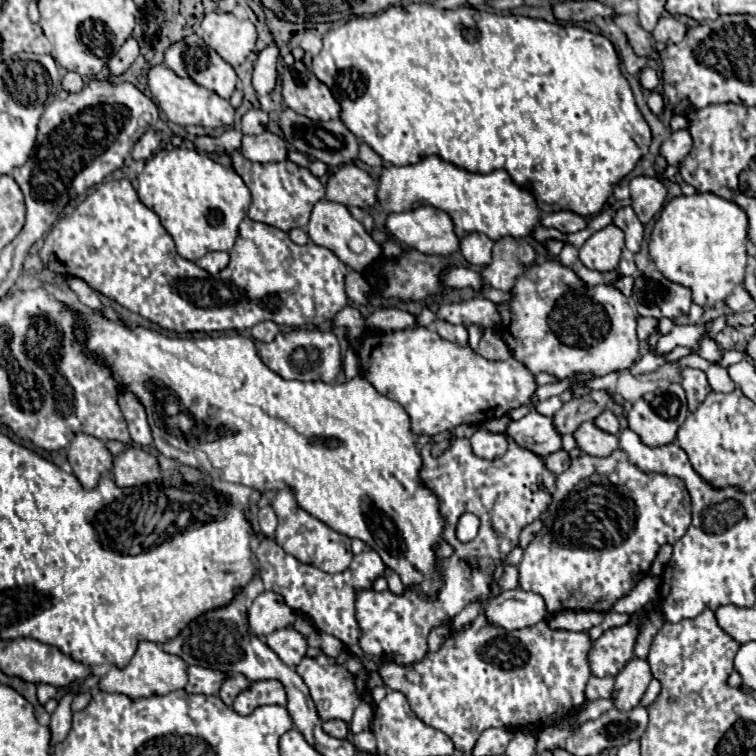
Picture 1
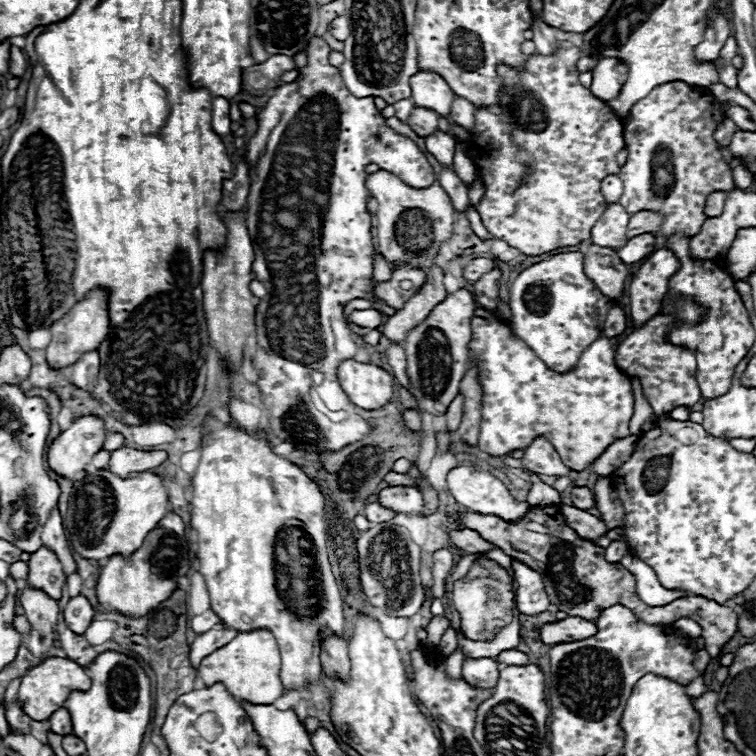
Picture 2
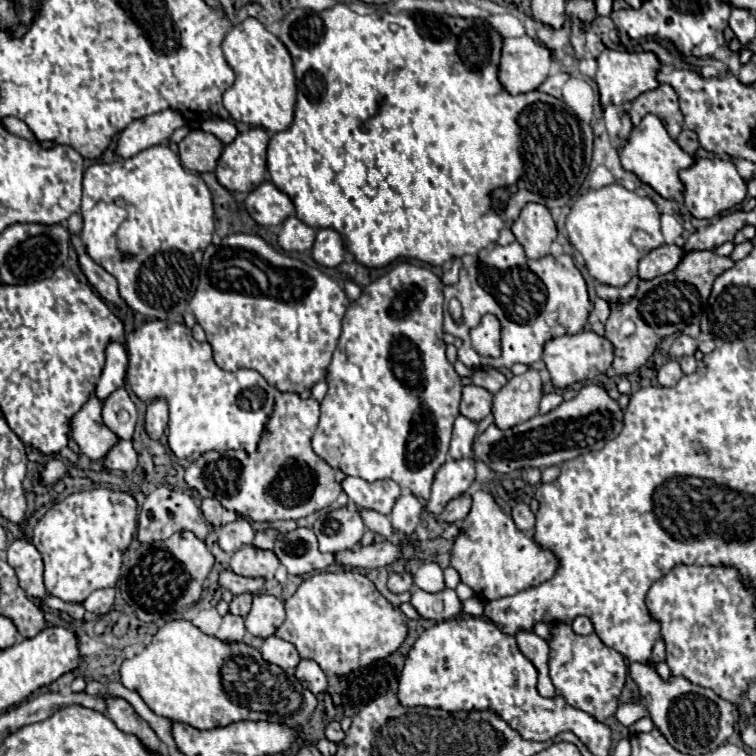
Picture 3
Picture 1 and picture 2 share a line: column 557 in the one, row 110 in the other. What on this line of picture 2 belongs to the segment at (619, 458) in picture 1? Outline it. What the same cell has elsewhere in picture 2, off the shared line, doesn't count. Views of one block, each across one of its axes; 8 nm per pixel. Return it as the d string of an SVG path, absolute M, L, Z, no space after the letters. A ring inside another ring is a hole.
M560 42L560 52L554 54L554 56L542 56L542 54L528 56L524 72L516 72L514 68L510 68L510 72L506 72L502 76L502 80L506 84L506 92L500 98L500 106L476 110L476 122L474 122L476 134L472 138L468 138L468 154L470 154L472 162L478 166L480 174L484 176L484 182L486 182L486 194L484 194L484 198L478 204L478 214L482 218L482 224L492 234L492 238L508 242L510 246L518 248L526 256L540 256L544 252L552 252L552 250L564 248L564 246L576 246L576 244L588 240L592 226L604 214L604 208L606 208L606 200L600 194L600 182L606 176L616 174L620 170L618 162L616 162L616 154L624 148L622 122L620 122L620 118L612 112L612 108L606 102L598 100L588 88L584 88L580 84L578 70L576 70L578 58L580 58L580 50L576 46L572 46L570 42Z

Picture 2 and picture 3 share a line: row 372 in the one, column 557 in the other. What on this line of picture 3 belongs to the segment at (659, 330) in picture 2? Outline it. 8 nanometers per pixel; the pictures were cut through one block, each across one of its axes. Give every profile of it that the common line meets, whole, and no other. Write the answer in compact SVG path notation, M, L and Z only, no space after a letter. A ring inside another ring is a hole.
M556 624L552 628L548 664L550 664L550 678L556 688L556 694L562 696L570 706L588 712L600 722L614 716L626 678L624 658L614 650L610 650L596 634L580 636L572 632L568 624Z

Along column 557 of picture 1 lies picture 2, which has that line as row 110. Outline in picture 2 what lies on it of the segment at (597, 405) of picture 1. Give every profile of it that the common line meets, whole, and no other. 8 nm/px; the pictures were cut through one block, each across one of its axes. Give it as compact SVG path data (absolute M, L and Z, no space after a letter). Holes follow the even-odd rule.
M414 106L408 124L410 124L410 128L412 128L418 136L426 138L426 136L430 136L432 132L438 130L438 116L436 116L432 110Z

